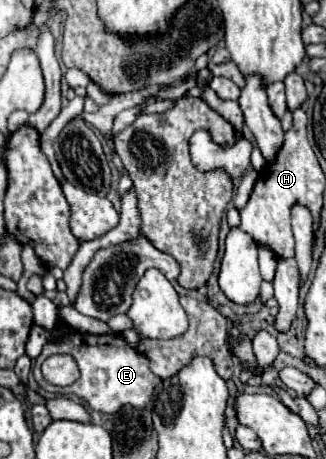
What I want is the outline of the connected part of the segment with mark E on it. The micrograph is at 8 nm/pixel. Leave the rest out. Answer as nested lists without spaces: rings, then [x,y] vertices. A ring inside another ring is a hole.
[[[70,333],[62,343],[46,343],[42,355],[34,361],[32,373],[36,383],[50,393],[74,393],[82,399],[88,401],[88,405],[96,411],[102,413],[116,413],[122,405],[132,405],[138,409],[144,409],[146,403],[150,401],[150,395],[154,393],[156,383],[160,381],[150,369],[148,369],[148,359],[140,355],[138,351],[130,349],[122,337],[118,335],[86,335],[86,333]],[[56,353],[68,353],[76,359],[78,369],[80,369],[80,379],[68,387],[56,387],[56,385],[46,385],[40,365],[44,359]]]

